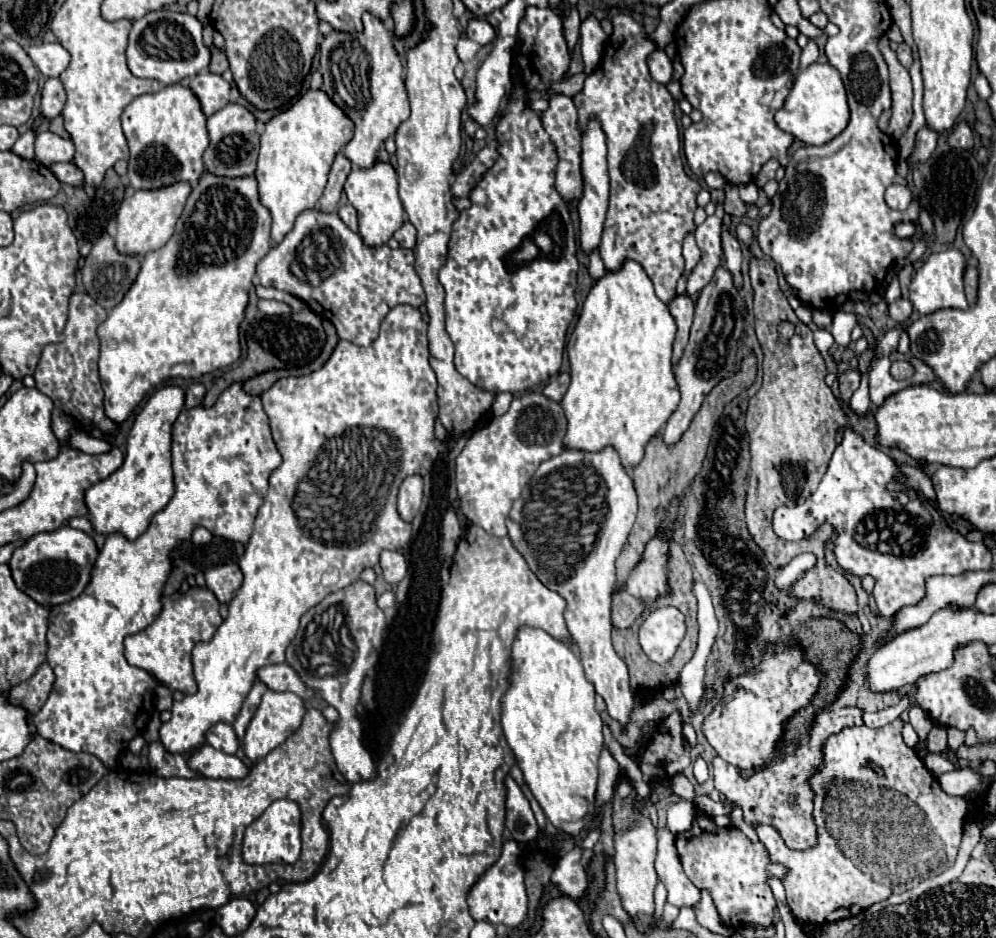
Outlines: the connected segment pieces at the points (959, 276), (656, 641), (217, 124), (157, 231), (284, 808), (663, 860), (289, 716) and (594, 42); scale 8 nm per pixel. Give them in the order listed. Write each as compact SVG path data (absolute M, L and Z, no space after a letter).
M947 248L943 252L931 254L925 260L925 264L915 272L915 278L911 280L909 300L921 314L931 314L931 312L943 310L943 308L965 310L967 300L965 300L965 292L963 292L963 272L965 272L965 256L959 250Z
M677 608L653 610L639 628L639 644L643 652L657 664L667 662L685 636L685 616Z
M227 104L223 110L207 118L209 130L209 148L203 154L205 166L211 174L217 176L245 176L253 174L257 166L257 152L259 152L259 136L257 136L257 120L255 116L241 104Z
M173 182L155 190L135 190L133 196L121 202L121 208L117 212L117 250L121 250L123 254L147 254L149 250L157 250L157 246L163 246L175 234L175 224L185 208L189 194L189 182Z
M277 800L265 810L253 826L245 830L243 838L243 854L249 864L293 864L301 854L301 838L299 838L299 820L301 812L295 802Z
M669 828L657 830L657 860L655 870L659 880L667 888L667 902L681 908L681 906L695 906L701 898L699 890L685 878L679 854L675 850L675 836Z
M267 690L263 694L263 700L261 700L255 716L251 718L251 722L247 726L247 732L245 732L245 738L243 738L245 756L249 760L263 758L275 746L279 746L281 742L285 742L287 736L293 734L293 730L297 730L297 726L301 724L303 716L305 716L305 704L303 704L303 700L297 694L293 694L293 692L273 692L273 690Z
M591 14L581 22L581 54L585 60L585 74L599 66L608 38L599 21Z

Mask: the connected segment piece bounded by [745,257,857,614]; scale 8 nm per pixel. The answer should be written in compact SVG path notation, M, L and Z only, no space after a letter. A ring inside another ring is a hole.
M752 257L749 274L754 291L754 326L765 358L763 384L759 392L749 400L745 416L745 428L751 438L751 474L747 478L749 486L745 498L747 528L773 566L785 566L793 556L801 552L813 552L817 556L817 566L811 570L813 578L799 578L793 588L793 596L819 596L819 602L823 606L855 614L857 596L851 582L843 576L843 572L825 562L825 544L833 538L835 528L828 523L822 524L817 534L807 538L807 542L783 542L771 528L771 514L779 504L799 504L817 490L837 446L835 436L847 426L849 412L847 406L843 408L839 398L833 396L831 388L825 384L825 358L813 342L811 328L795 316L785 294L781 292L773 263ZM783 320L795 322L795 336L789 344L781 344L777 336L777 326Z

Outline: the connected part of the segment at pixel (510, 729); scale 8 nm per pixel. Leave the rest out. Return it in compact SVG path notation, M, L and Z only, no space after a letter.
M521 628L513 642L511 658L515 662L515 670L511 674L511 686L503 696L503 712L501 724L505 738L515 752L517 766L521 768L525 782L543 808L547 820L559 830L573 836L579 836L581 830L593 832L601 828L603 816L595 816L597 808L597 762L599 752L603 748L603 720L595 710L595 690L587 680L581 660L573 654L573 650L551 638L545 630L539 628Z

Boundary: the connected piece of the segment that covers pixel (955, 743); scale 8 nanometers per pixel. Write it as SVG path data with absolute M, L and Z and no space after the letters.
M947 728L947 736L949 736L949 748L951 750L957 750L965 742L965 732L961 732L957 728Z

